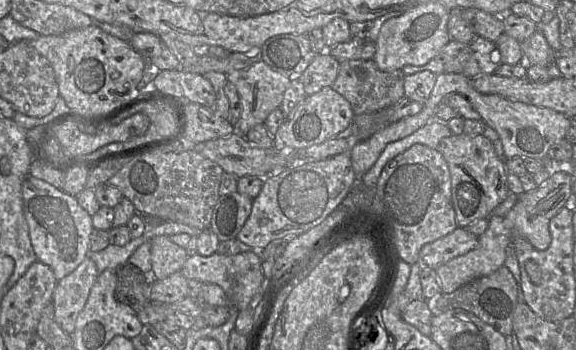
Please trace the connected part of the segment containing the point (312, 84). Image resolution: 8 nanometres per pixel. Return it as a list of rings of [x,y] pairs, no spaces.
[[[312,51],[312,60],[298,77],[298,81],[305,92],[311,95],[321,87],[330,86],[338,71],[338,60],[328,54]]]

